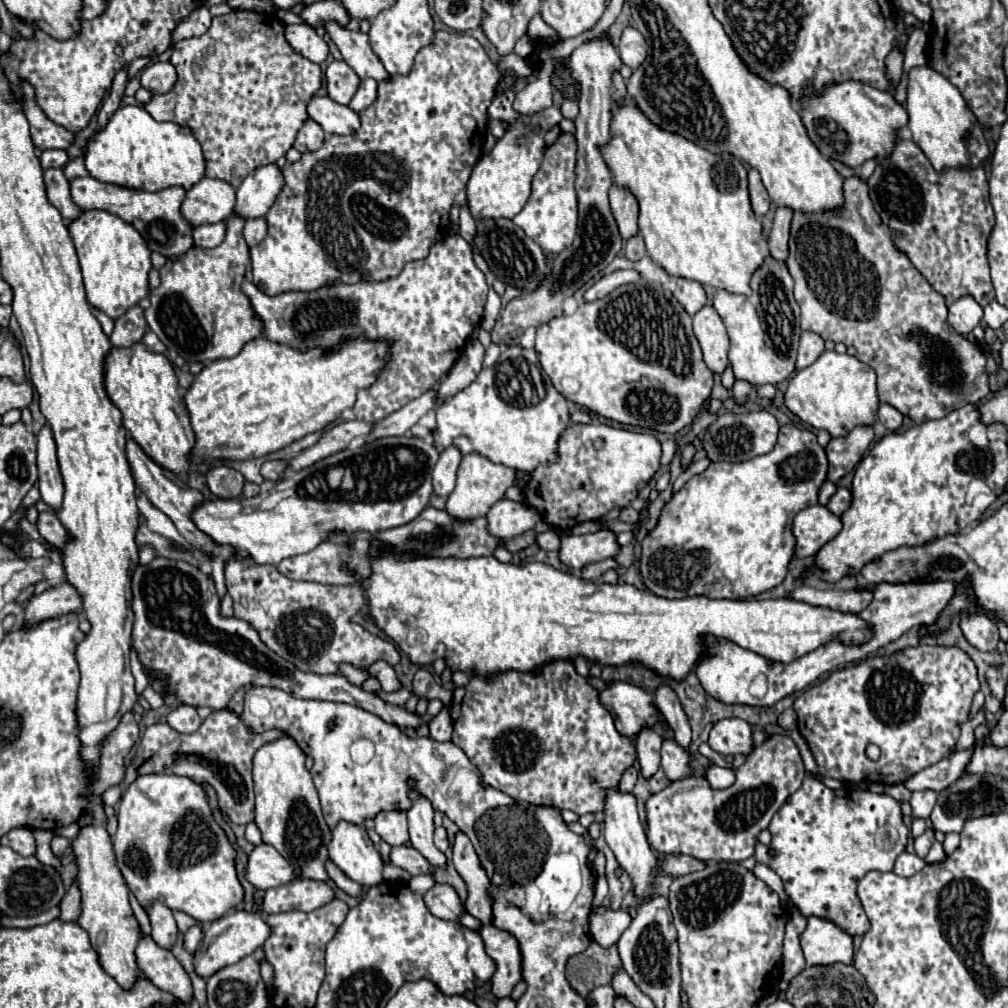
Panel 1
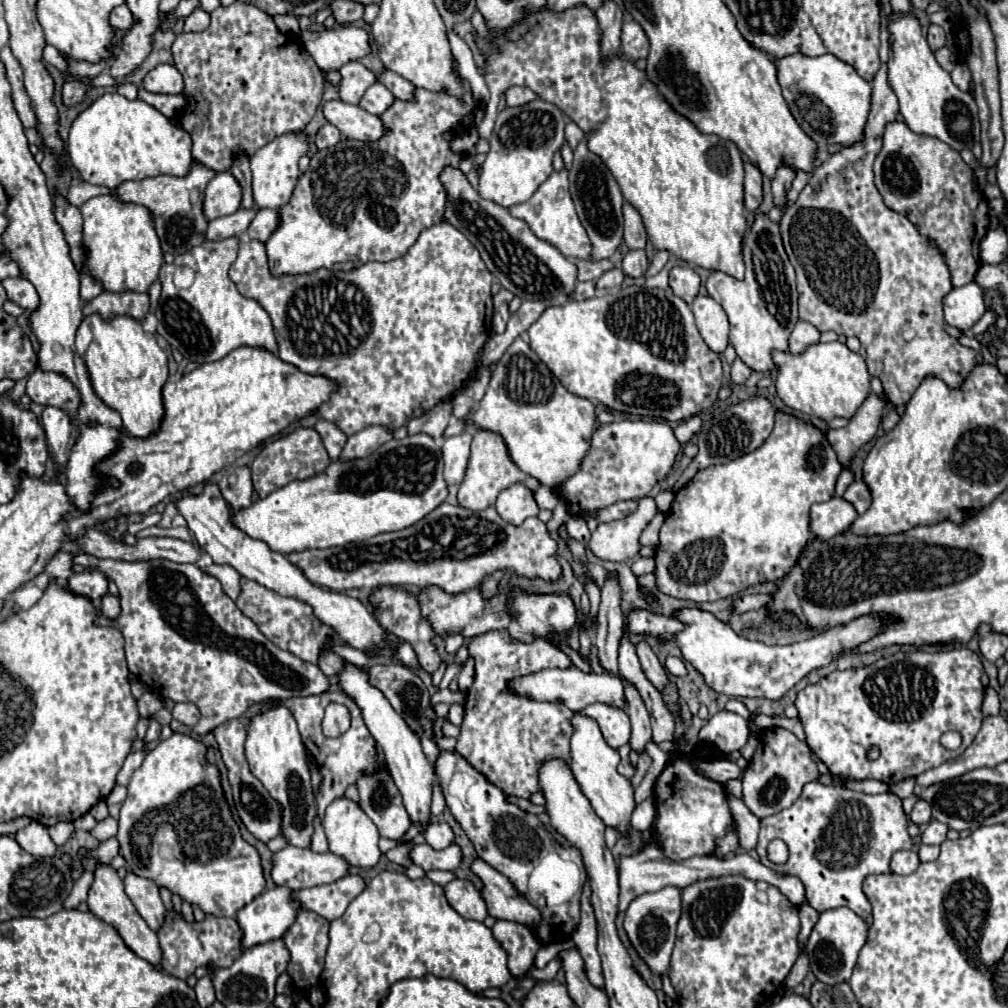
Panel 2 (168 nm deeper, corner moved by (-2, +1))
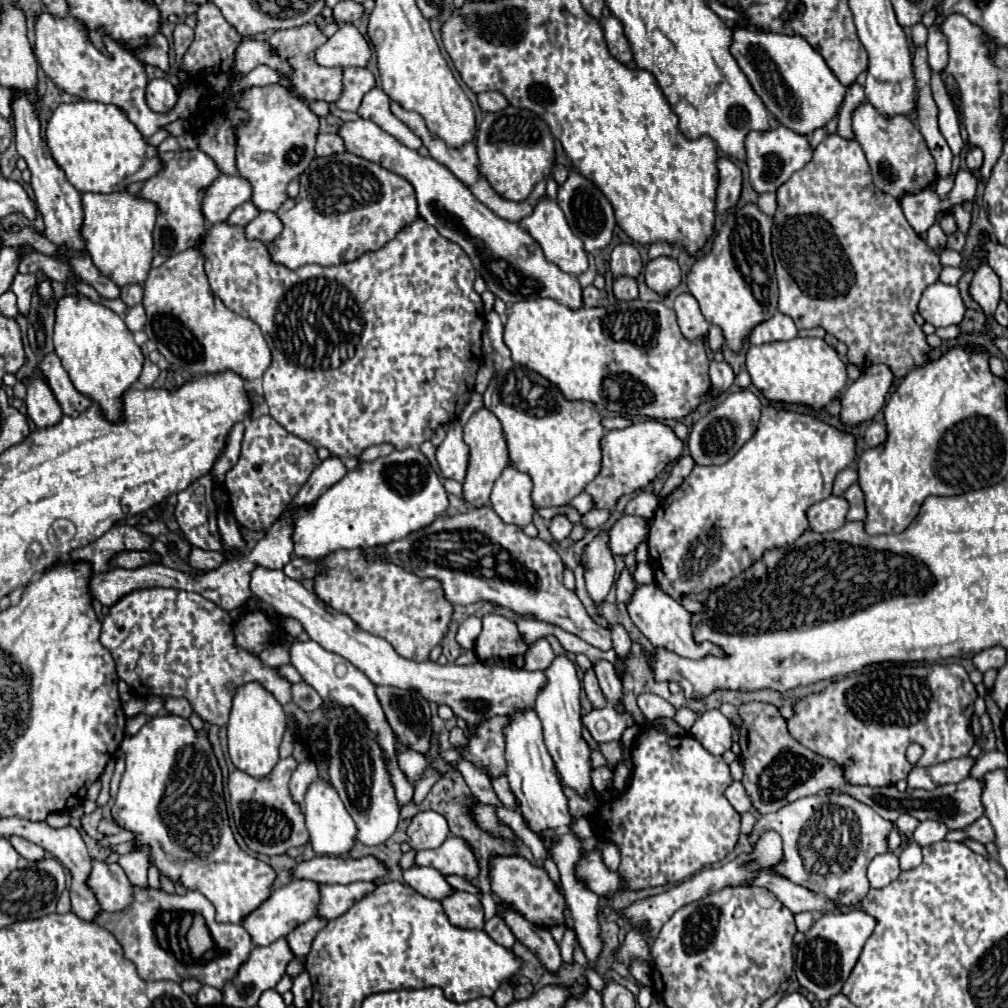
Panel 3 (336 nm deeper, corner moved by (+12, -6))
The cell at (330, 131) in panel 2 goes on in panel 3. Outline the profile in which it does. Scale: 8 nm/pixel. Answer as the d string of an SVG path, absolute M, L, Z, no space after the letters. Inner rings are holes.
M320 134L316 142L316 154L318 156L330 156L336 152L344 152L344 140L338 134Z

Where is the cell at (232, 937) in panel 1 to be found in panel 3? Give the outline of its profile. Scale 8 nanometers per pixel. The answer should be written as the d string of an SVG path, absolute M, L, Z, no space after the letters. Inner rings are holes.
M292 880L290 884L278 888L272 892L272 896L256 908L244 922L242 926L250 932L254 944L266 946L282 936L288 936L294 928L304 924L306 920L312 920L318 916L318 904L320 904L320 884L312 880Z

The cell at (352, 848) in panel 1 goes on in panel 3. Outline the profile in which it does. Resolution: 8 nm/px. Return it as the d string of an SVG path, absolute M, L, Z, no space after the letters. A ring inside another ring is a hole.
M316 778L304 796L304 814L306 814L306 826L310 830L310 844L314 848L316 854L324 854L324 856L344 856L352 850L354 840L356 840L356 824L350 818L348 810L344 808L338 792L334 790L334 786L330 782L326 782L324 778Z

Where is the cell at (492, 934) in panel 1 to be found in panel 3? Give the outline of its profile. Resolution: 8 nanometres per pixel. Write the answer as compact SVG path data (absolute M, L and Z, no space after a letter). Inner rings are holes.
M496 914L494 918L490 918L490 920L486 922L484 930L486 930L486 934L488 934L492 940L496 940L498 944L502 944L502 946L506 946L506 948L512 948L514 942L516 942L516 936L512 934L512 930L508 928L508 924L504 922L504 918L502 918L500 914Z

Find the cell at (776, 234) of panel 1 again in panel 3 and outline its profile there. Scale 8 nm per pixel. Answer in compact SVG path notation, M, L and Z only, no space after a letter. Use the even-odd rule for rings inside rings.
M776 118L770 128L764 132L748 132L744 138L746 144L746 164L750 174L750 184L756 192L776 192L796 170L804 168L806 162L812 160L810 136L798 134L786 126L782 126Z

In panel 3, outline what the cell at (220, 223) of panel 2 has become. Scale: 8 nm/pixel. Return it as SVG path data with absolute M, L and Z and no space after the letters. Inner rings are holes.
M246 202L246 204L238 206L238 208L230 214L228 222L230 222L230 224L236 224L236 226L246 226L246 224L252 222L258 214L260 214L260 210L258 210L252 202Z

